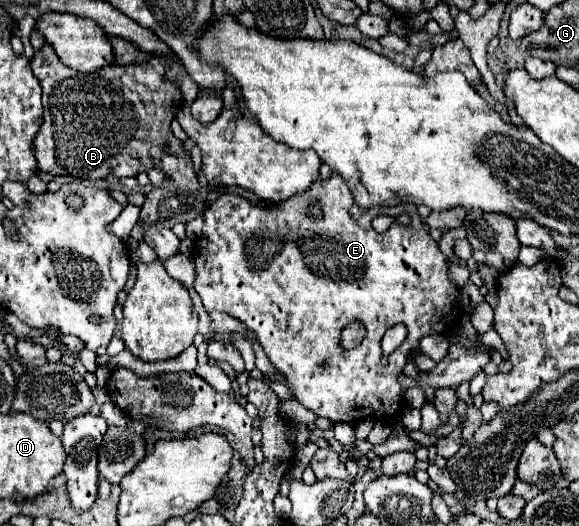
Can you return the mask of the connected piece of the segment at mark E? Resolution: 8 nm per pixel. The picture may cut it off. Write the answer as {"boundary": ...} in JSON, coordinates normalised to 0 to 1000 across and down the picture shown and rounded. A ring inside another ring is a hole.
{"boundary":[[[573,329],[563,344],[549,340],[525,371],[511,371],[484,386],[480,401],[463,401],[435,390],[421,375],[383,367],[352,401],[349,447],[342,451],[332,485],[339,504],[335,546],[356,595],[394,595],[439,629],[473,705],[494,717],[511,762],[518,762],[528,778],[549,793],[570,797],[573,804],[615,804],[642,789],[653,800],[670,800],[670,793],[687,793],[698,770],[694,751],[701,740],[687,728],[687,713],[701,698],[705,683],[725,667],[722,648],[729,641],[767,633],[781,595],[784,603],[798,595],[794,557],[774,530],[770,489],[732,435],[718,390],[694,386],[684,394],[625,397],[611,386],[601,352],[584,337],[587,333]],[[539,378],[549,378],[556,394],[556,416],[532,416],[532,409],[525,409],[525,394],[532,394]],[[698,401],[712,413],[708,428],[680,420],[667,443],[646,439],[642,416],[649,409],[674,409],[684,416]],[[608,610],[622,610],[632,622],[632,641],[622,660],[601,667],[587,656],[587,629]],[[687,614],[701,618],[705,637],[660,694],[660,637]]]}

